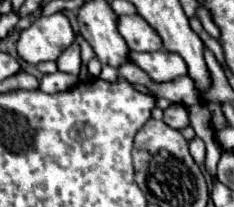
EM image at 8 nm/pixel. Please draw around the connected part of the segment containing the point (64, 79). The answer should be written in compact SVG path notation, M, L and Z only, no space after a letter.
M57 71L52 74L44 75L40 81L40 91L44 93L58 93L58 91L68 91L79 82L75 75Z

